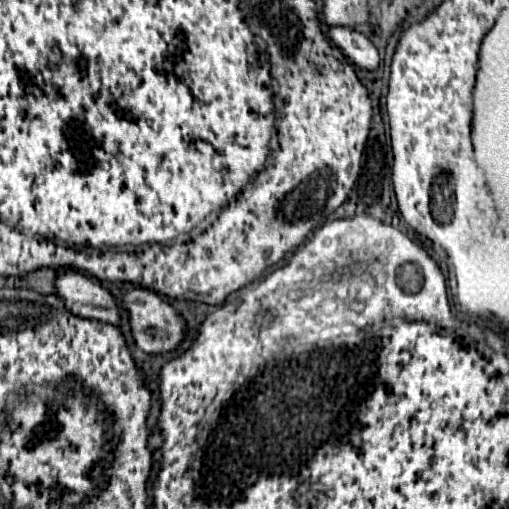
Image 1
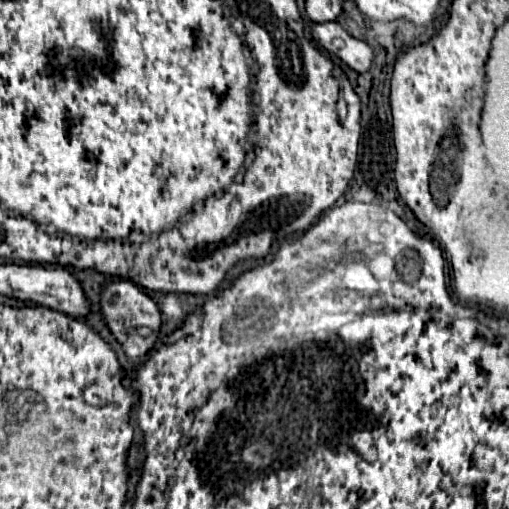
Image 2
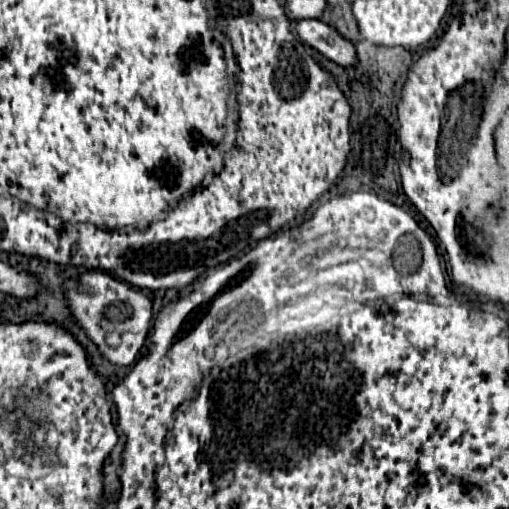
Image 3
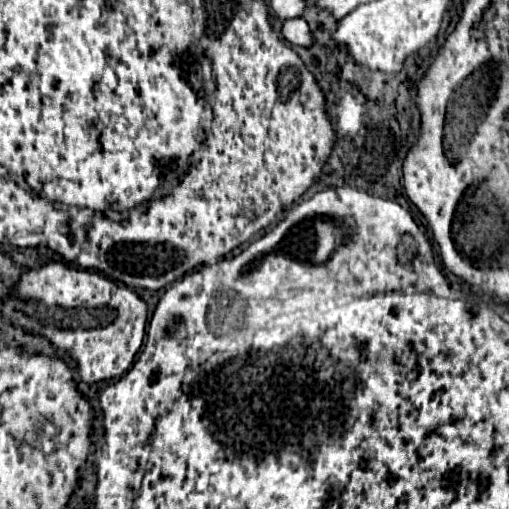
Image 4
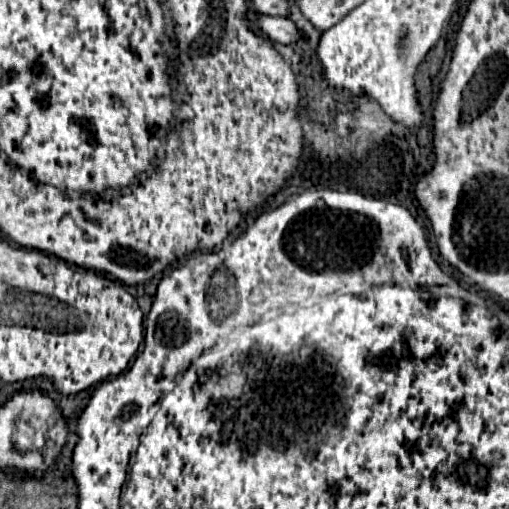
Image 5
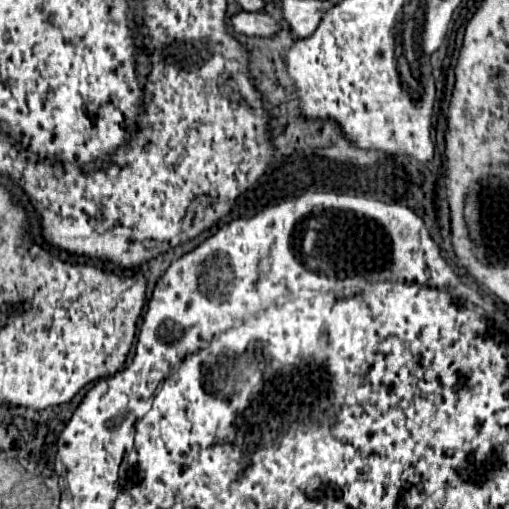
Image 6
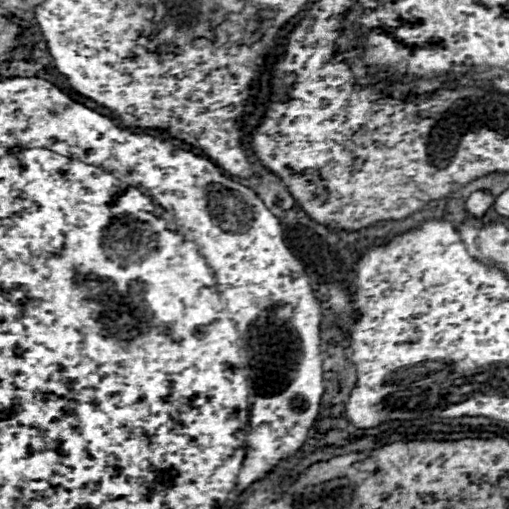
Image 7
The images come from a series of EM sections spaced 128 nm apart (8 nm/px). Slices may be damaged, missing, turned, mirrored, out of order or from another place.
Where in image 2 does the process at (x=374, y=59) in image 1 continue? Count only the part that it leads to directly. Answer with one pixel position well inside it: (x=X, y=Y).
(x=355, y=54)

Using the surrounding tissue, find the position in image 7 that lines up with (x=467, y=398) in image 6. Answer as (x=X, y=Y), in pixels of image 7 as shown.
(x=142, y=485)

